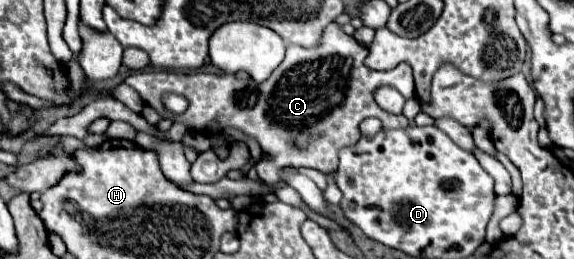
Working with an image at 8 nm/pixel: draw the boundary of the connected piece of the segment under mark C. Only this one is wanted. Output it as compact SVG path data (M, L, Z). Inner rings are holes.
M330 23L316 47L304 49L298 45L288 45L284 61L276 67L276 71L264 81L264 83L254 83L252 77L246 73L212 74L195 70L192 72L174 73L174 71L152 71L152 73L132 73L124 79L126 85L138 91L142 101L156 109L160 117L172 119L174 123L184 123L188 131L202 133L208 131L210 123L218 123L220 129L240 129L244 135L252 137L258 141L264 153L270 153L272 159L280 167L312 167L312 169L322 169L324 173L332 173L338 169L338 153L344 147L350 147L358 141L360 129L358 125L368 119L368 117L378 117L384 129L404 129L410 125L410 121L404 115L392 115L382 111L376 101L374 101L374 91L380 85L390 85L396 87L404 99L414 97L414 81L412 81L412 69L410 65L402 63L390 71L372 71L370 67L364 65L368 51L364 45L360 45L352 35L346 35L338 23ZM166 93L176 93L188 99L188 109L184 113L172 113L164 107L162 97Z

